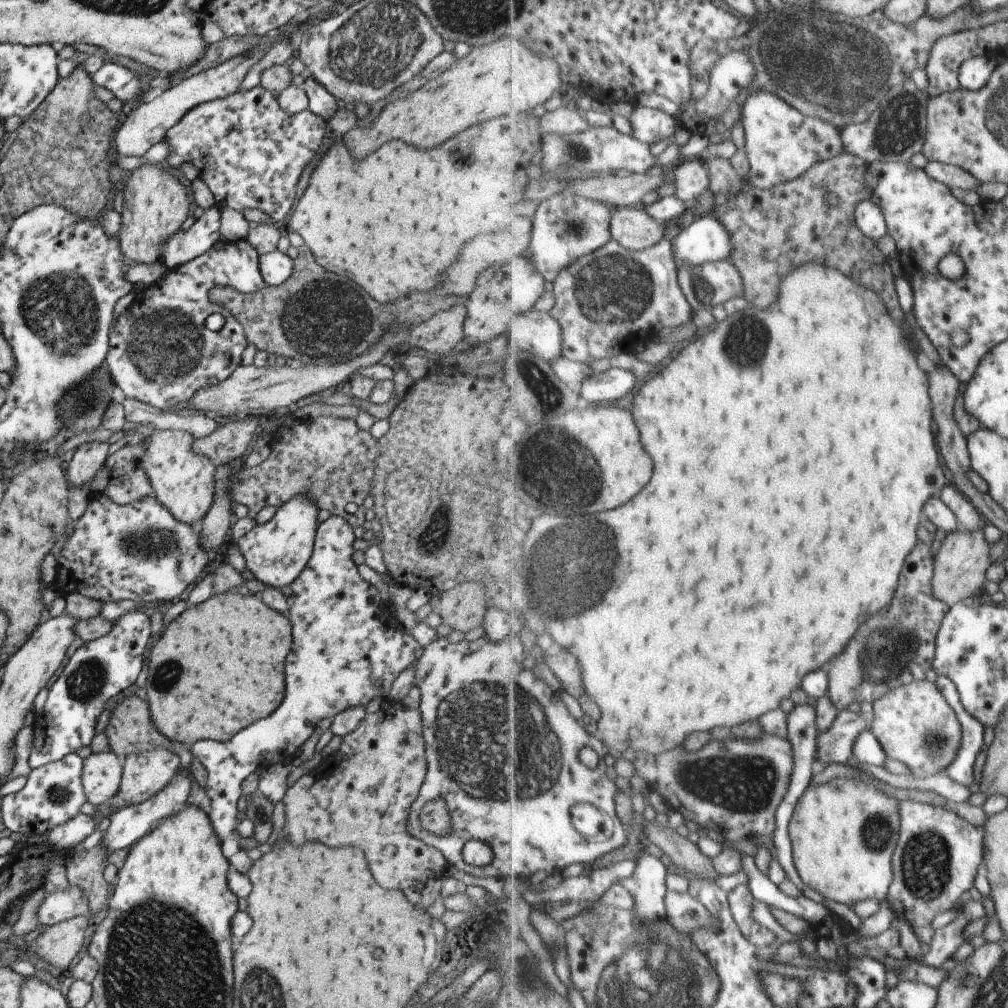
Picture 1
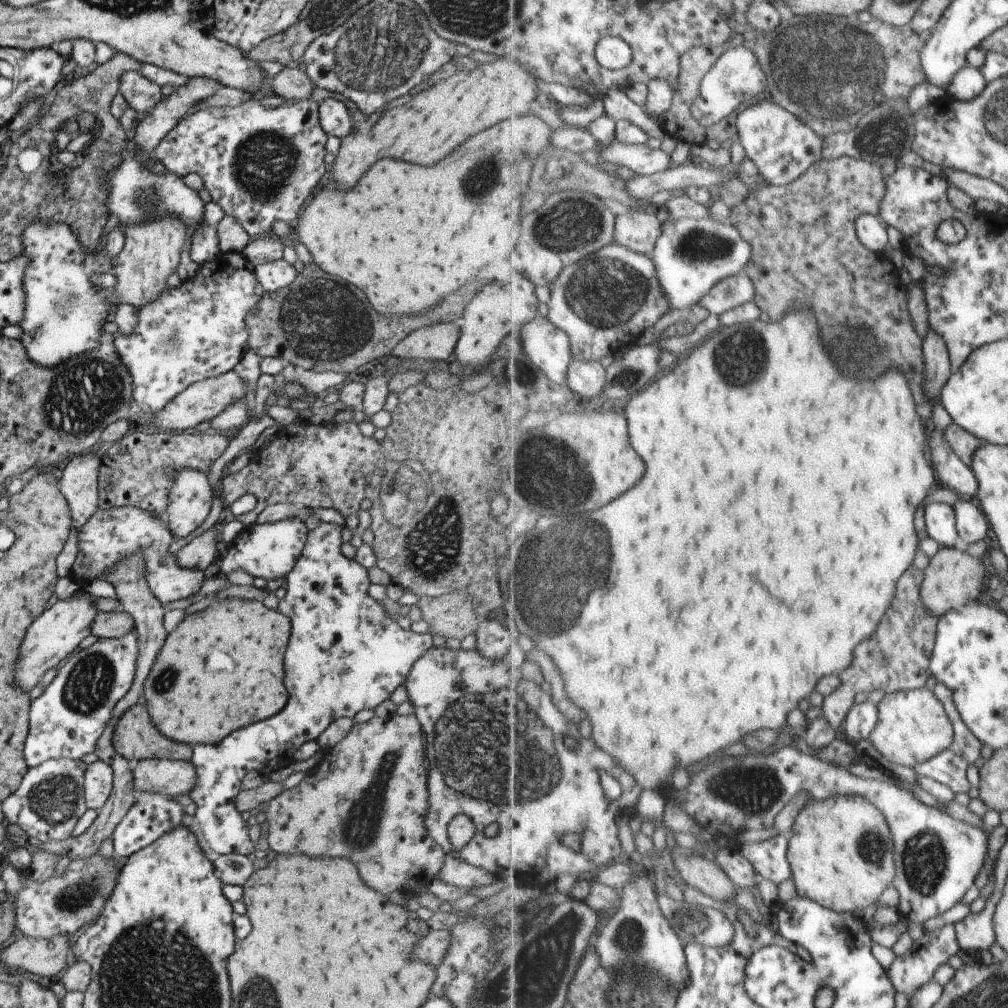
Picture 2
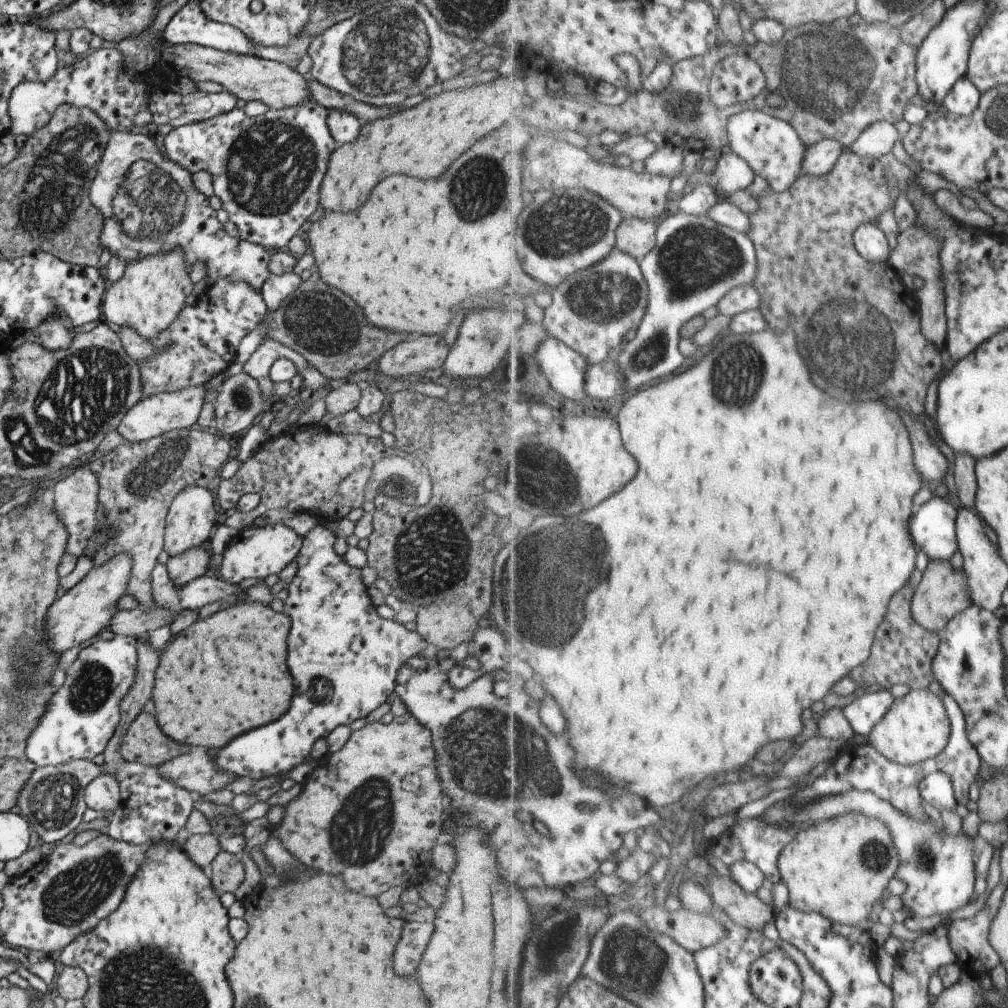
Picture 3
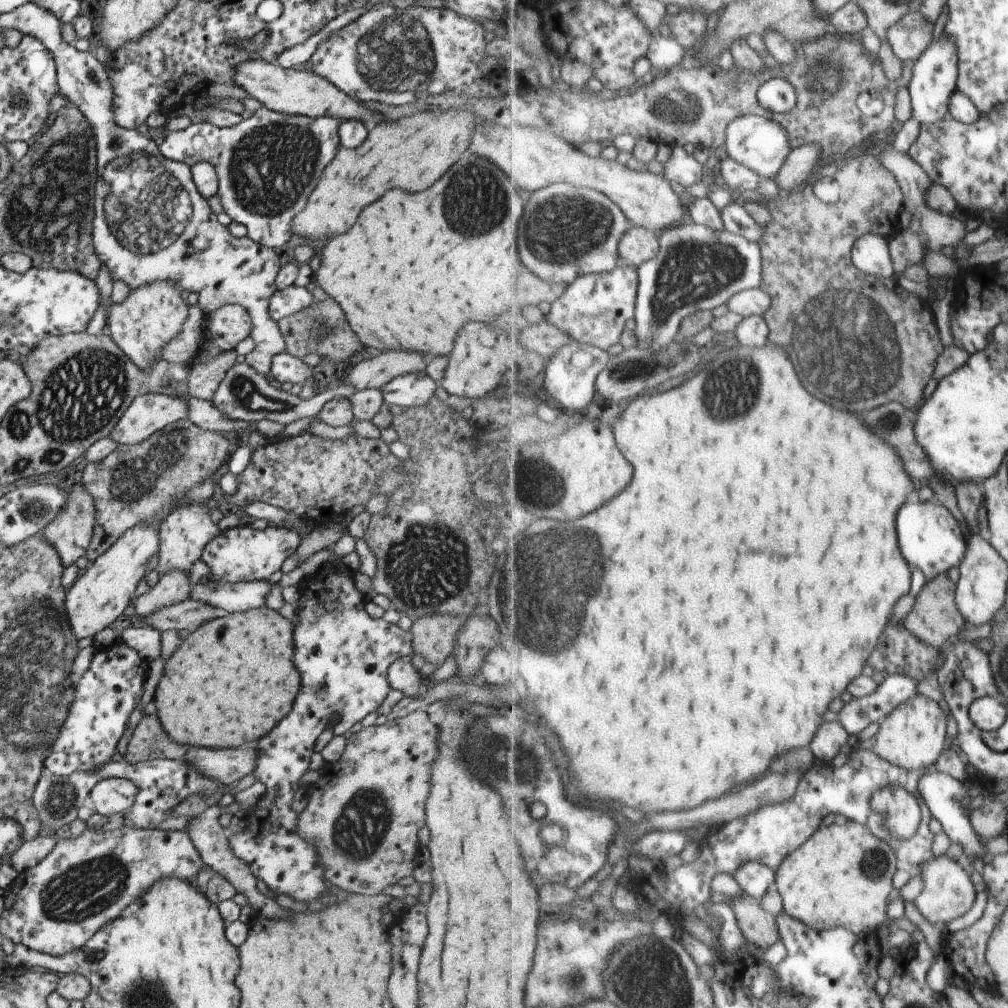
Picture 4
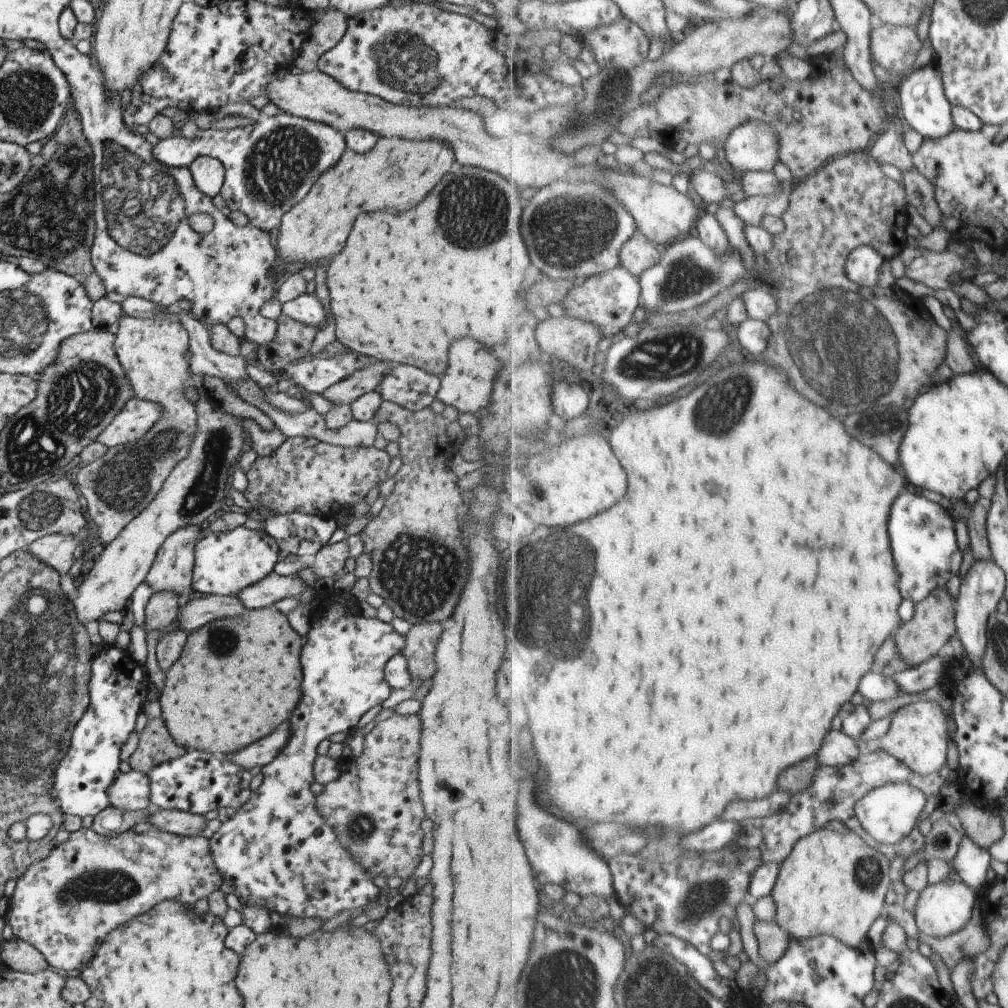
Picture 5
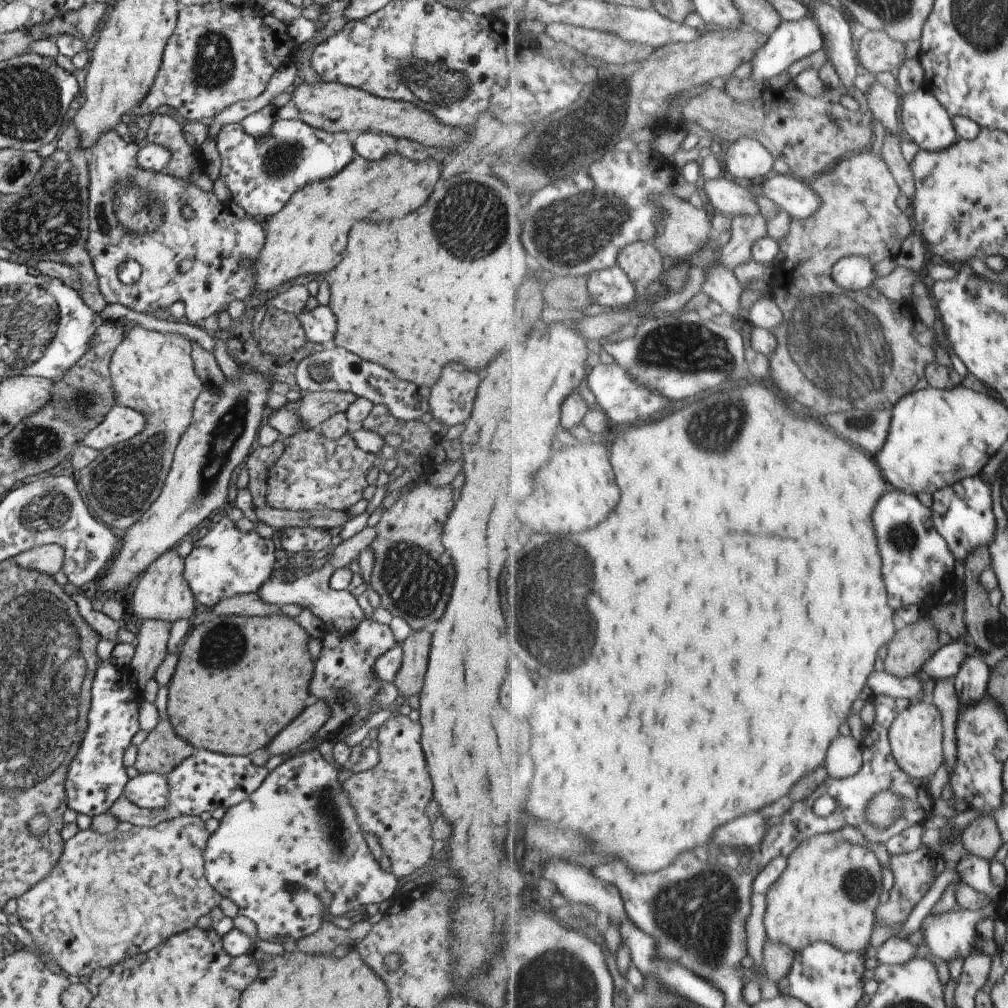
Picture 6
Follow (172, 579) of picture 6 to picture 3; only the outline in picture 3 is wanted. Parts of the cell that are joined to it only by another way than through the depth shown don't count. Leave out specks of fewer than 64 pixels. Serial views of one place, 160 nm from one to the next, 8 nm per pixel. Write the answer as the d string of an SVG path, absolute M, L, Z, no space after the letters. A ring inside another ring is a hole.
M196 484L184 486L167 507L162 550L170 557L196 546L206 546L209 530L215 524L214 516L213 498L206 487Z

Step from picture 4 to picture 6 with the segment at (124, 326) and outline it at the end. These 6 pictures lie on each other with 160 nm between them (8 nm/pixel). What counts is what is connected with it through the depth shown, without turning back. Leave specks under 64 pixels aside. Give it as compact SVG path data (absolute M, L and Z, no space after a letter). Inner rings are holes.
M136 324L126 326L125 330L124 339L119 342L109 360L111 390L115 404L139 412L145 418L145 426L129 440L118 443L113 448L99 451L94 461L79 470L79 486L83 490L83 496L87 498L89 511L95 514L95 519L102 524L117 530L127 530L131 524L135 524L135 520L139 520L139 516L142 516L159 496L175 446L185 428L189 426L193 402L199 392L206 387L195 374L190 358L190 340L185 336L161 334L145 330Z

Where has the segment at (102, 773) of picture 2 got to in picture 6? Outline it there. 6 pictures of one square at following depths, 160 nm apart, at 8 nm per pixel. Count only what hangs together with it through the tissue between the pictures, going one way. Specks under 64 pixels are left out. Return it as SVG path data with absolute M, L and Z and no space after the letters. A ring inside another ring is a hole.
M157 773L137 774L134 778L127 780L123 786L123 796L137 804L139 808L147 810L161 810L167 805L167 788L165 775Z

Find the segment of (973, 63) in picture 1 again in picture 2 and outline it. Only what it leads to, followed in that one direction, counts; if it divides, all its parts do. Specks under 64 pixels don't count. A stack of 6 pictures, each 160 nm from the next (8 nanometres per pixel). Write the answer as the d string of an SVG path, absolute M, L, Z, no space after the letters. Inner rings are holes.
M967 64L957 71L946 90L946 94L957 100L970 101L977 98L985 90L988 83L981 68Z

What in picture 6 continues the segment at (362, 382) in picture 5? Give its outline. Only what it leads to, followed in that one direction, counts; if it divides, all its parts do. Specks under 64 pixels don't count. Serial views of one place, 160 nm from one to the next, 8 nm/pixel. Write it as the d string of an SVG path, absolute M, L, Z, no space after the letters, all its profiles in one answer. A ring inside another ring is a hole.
M316 391L302 392L297 416L306 429L317 429L328 417L344 412L355 400L351 392Z

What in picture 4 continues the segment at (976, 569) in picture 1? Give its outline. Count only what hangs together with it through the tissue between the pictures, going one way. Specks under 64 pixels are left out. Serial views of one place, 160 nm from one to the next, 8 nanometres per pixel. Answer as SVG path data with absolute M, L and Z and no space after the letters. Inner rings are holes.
M947 573L926 582L915 599L912 610L903 620L905 626L922 641L942 650L951 638L967 627L966 618L958 607L956 600L958 583L953 582Z

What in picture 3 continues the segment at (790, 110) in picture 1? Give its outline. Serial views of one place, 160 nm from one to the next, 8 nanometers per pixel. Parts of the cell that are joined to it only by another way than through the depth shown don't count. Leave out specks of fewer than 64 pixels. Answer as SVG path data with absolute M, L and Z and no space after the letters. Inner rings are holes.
M745 108L735 111L729 118L727 130L731 150L743 157L756 174L768 182L771 190L785 192L803 175L808 147L789 121L769 116L761 110Z

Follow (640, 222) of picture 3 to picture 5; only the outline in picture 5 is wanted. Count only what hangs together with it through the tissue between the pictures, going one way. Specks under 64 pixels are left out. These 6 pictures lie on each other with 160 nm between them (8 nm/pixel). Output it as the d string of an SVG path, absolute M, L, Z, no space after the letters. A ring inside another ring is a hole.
M637 231L635 236L623 246L620 265L627 268L635 277L653 268L662 260L662 248L651 242L645 234Z

